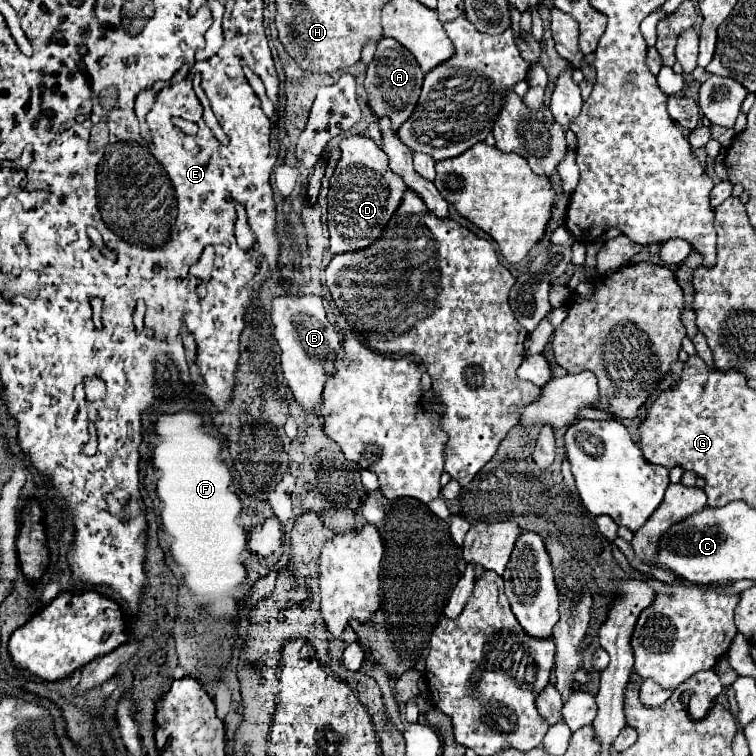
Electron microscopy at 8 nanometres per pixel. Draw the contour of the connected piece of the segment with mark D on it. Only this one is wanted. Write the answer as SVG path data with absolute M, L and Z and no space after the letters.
M366 133L340 141L340 159L330 179L328 229L330 251L344 253L368 247L384 229L406 191L404 181L388 167L384 151Z

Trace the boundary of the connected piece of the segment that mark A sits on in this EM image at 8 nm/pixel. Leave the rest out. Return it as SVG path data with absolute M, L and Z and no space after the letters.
M382 37L378 41L378 49L376 55L372 59L372 63L368 65L368 73L366 73L366 81L364 81L364 89L368 93L368 105L374 109L374 113L380 115L388 115L392 119L392 127L400 127L404 123L404 119L408 119L408 115L412 115L418 97L420 97L420 87L424 81L424 73L420 69L420 65L416 63L414 55L402 47L396 39L390 37Z

